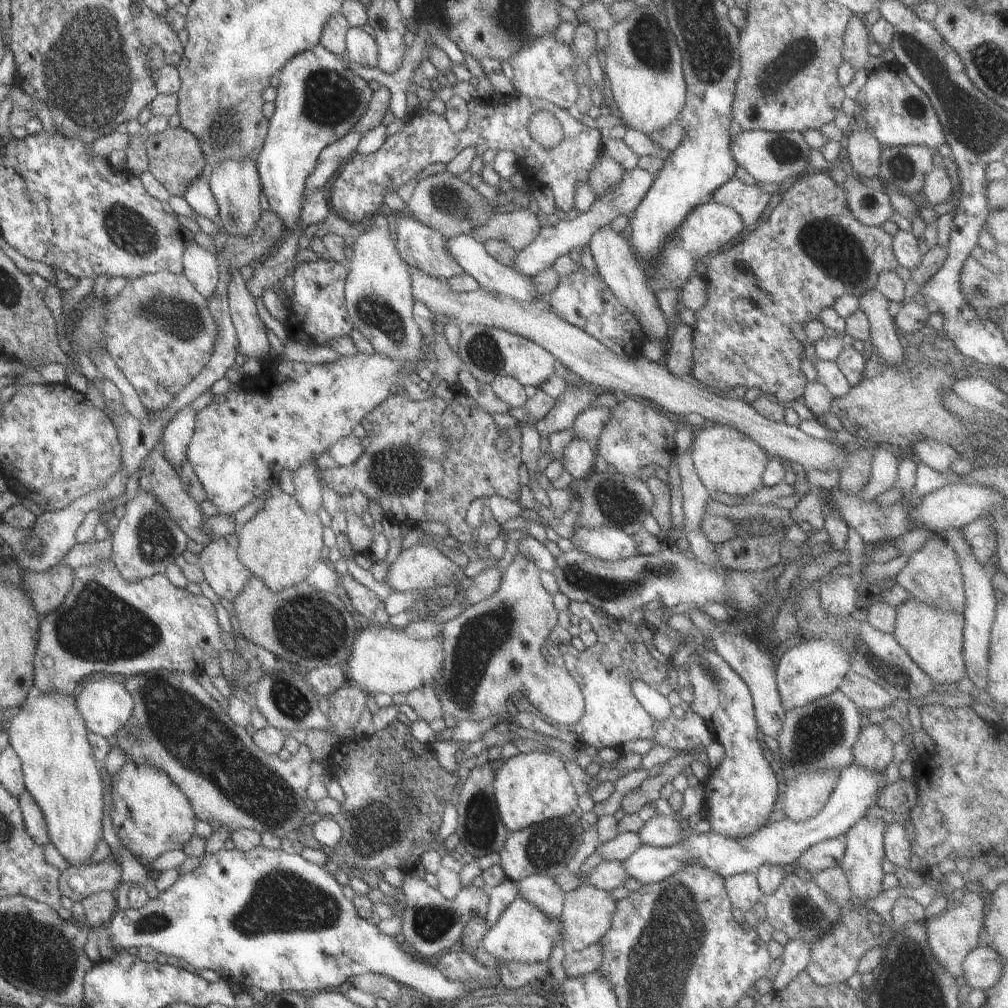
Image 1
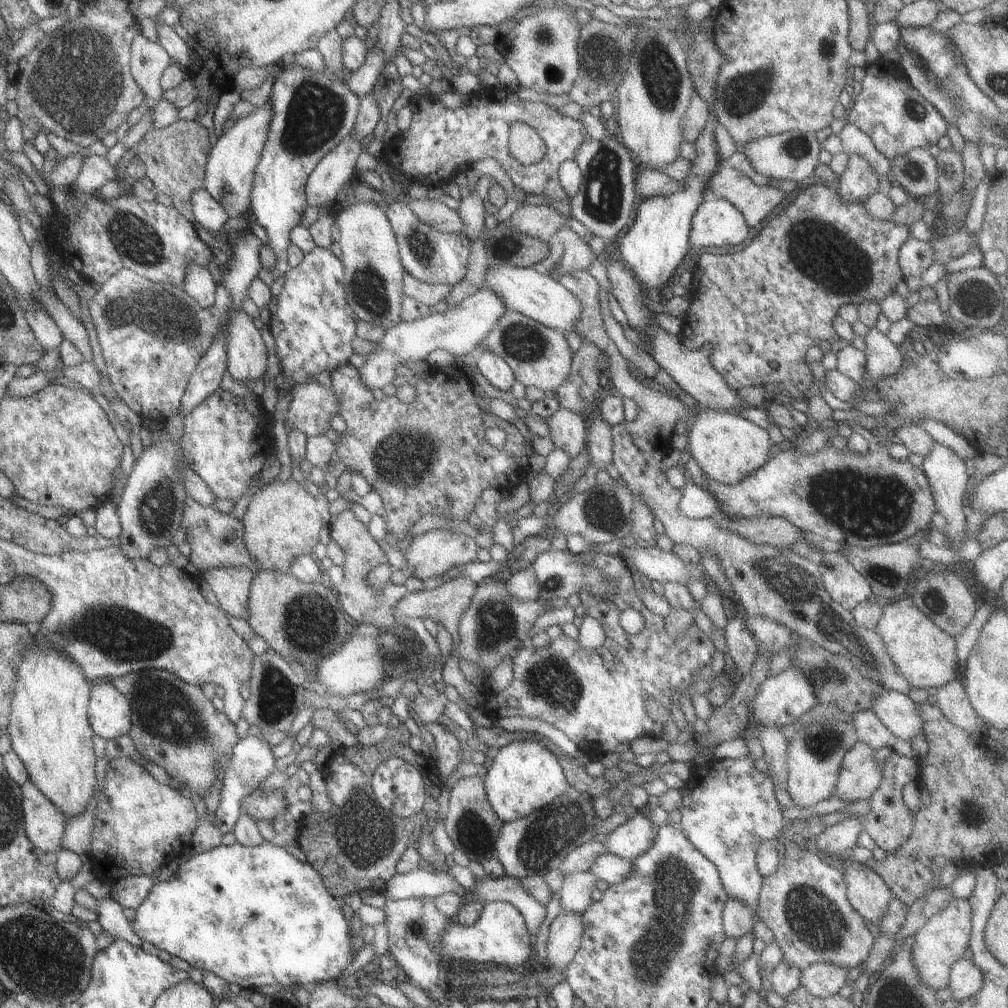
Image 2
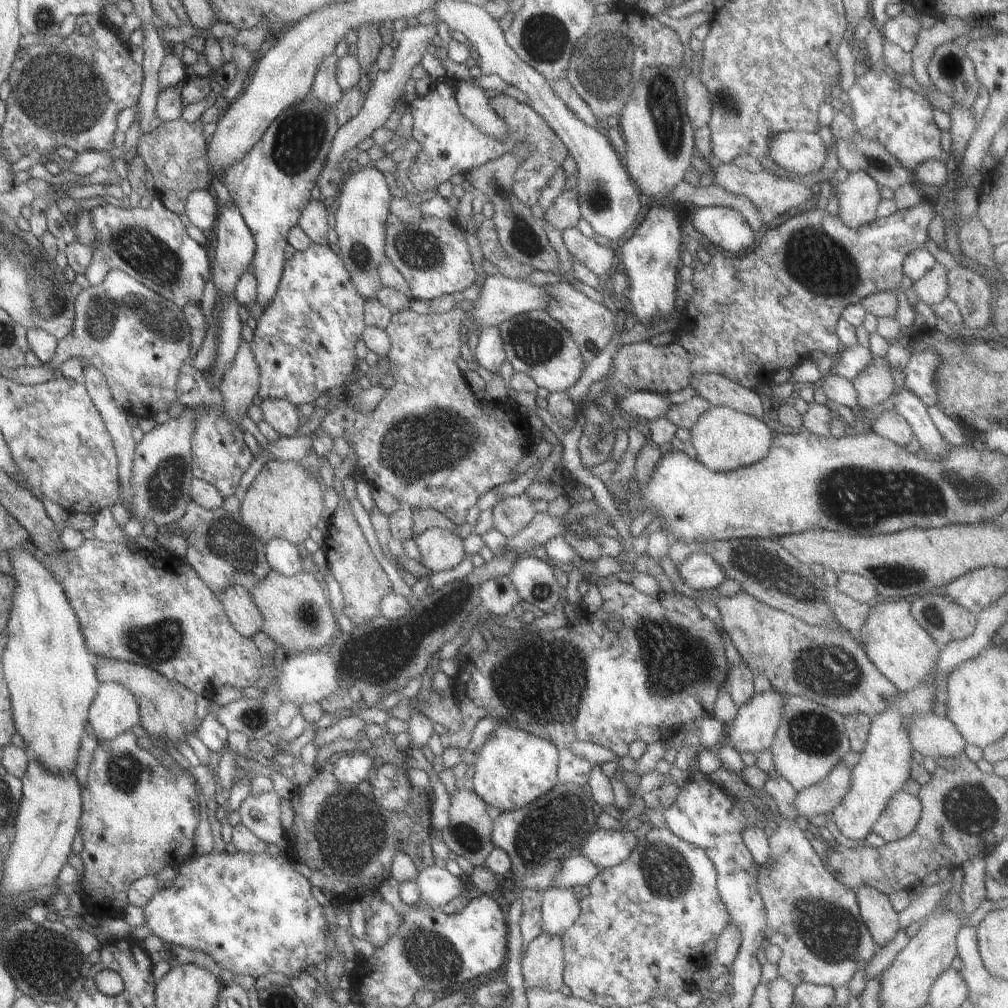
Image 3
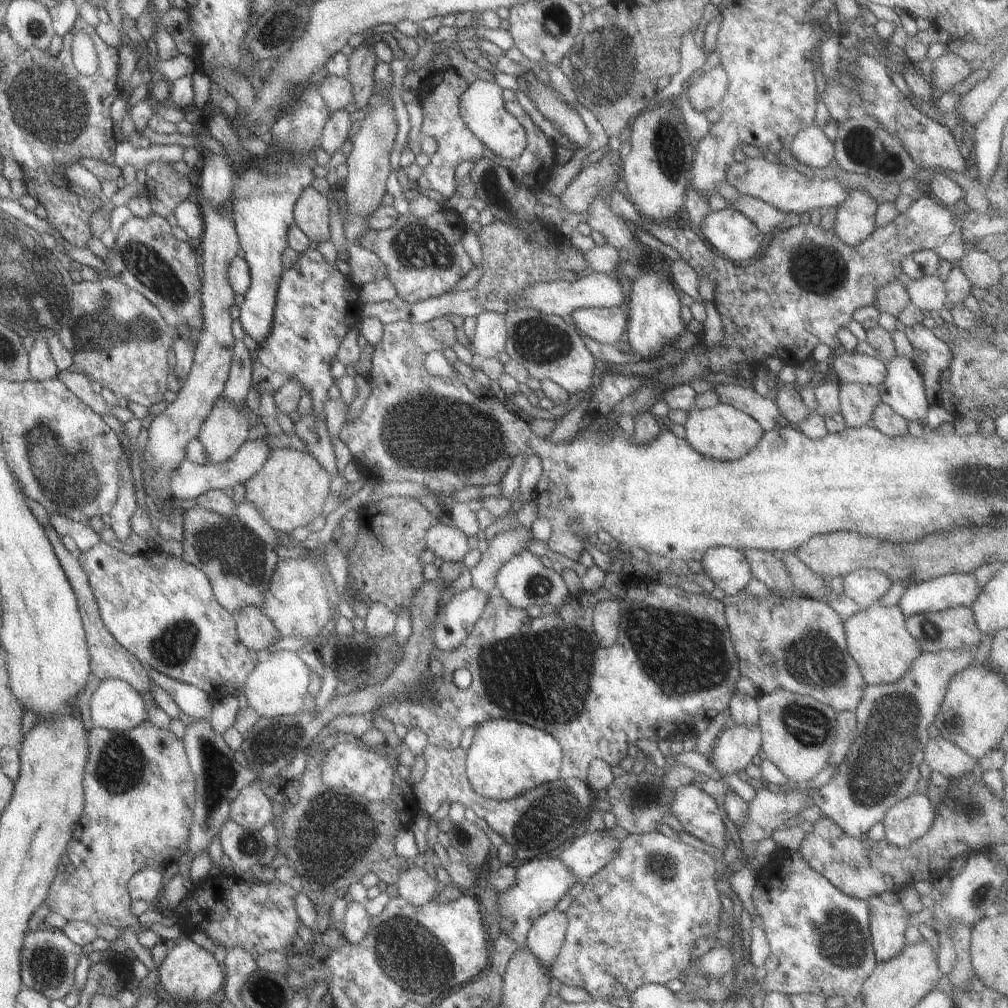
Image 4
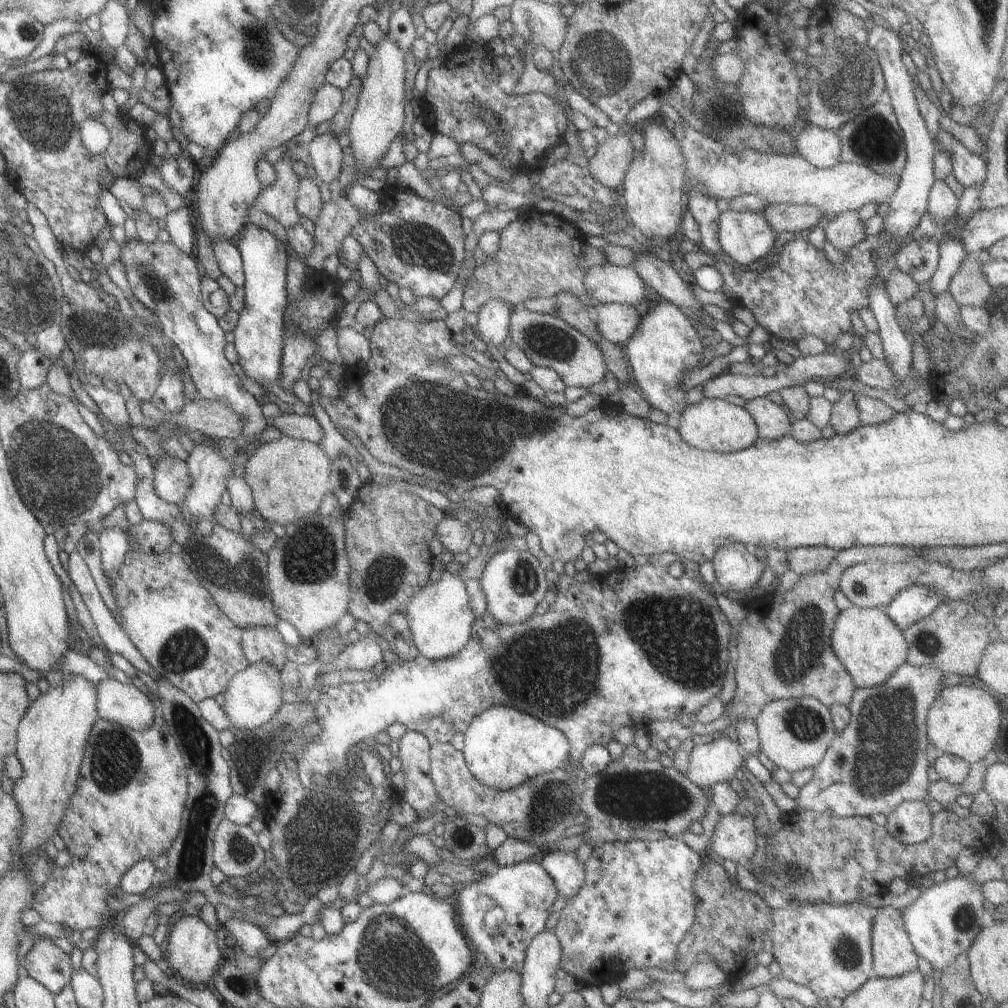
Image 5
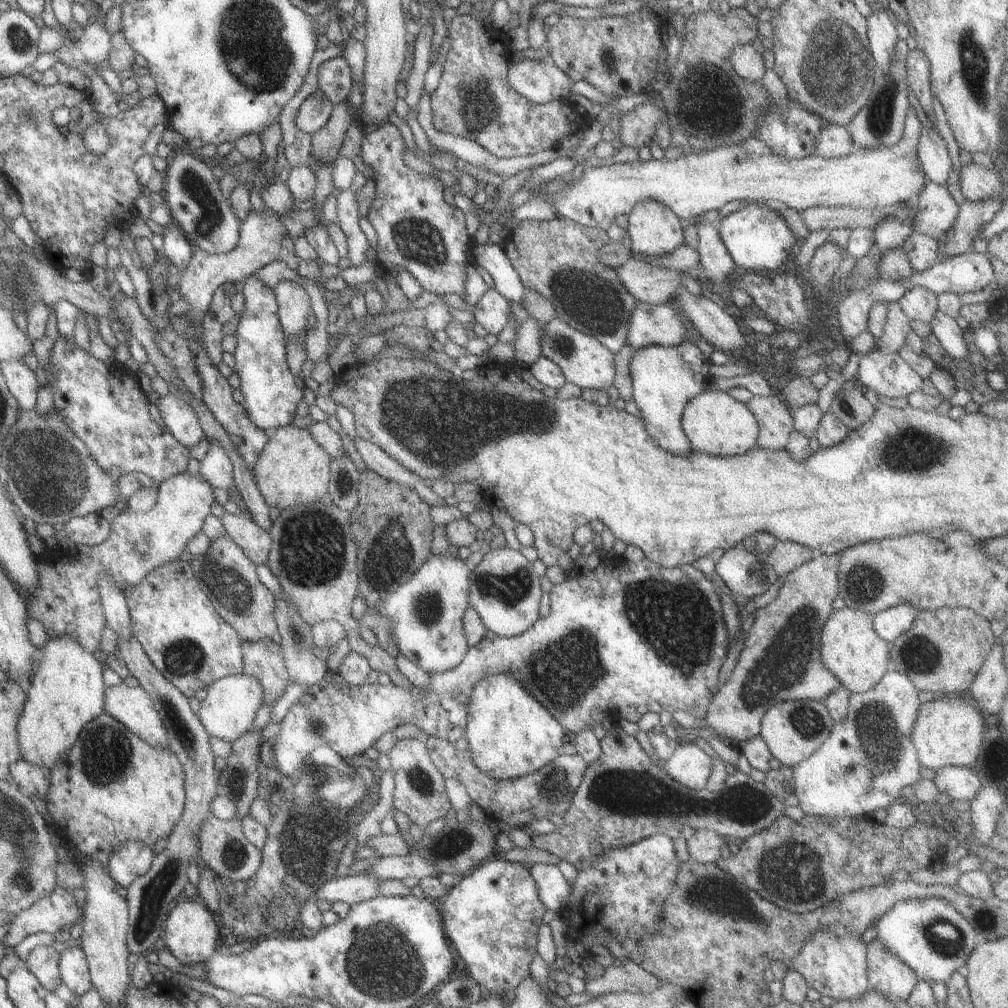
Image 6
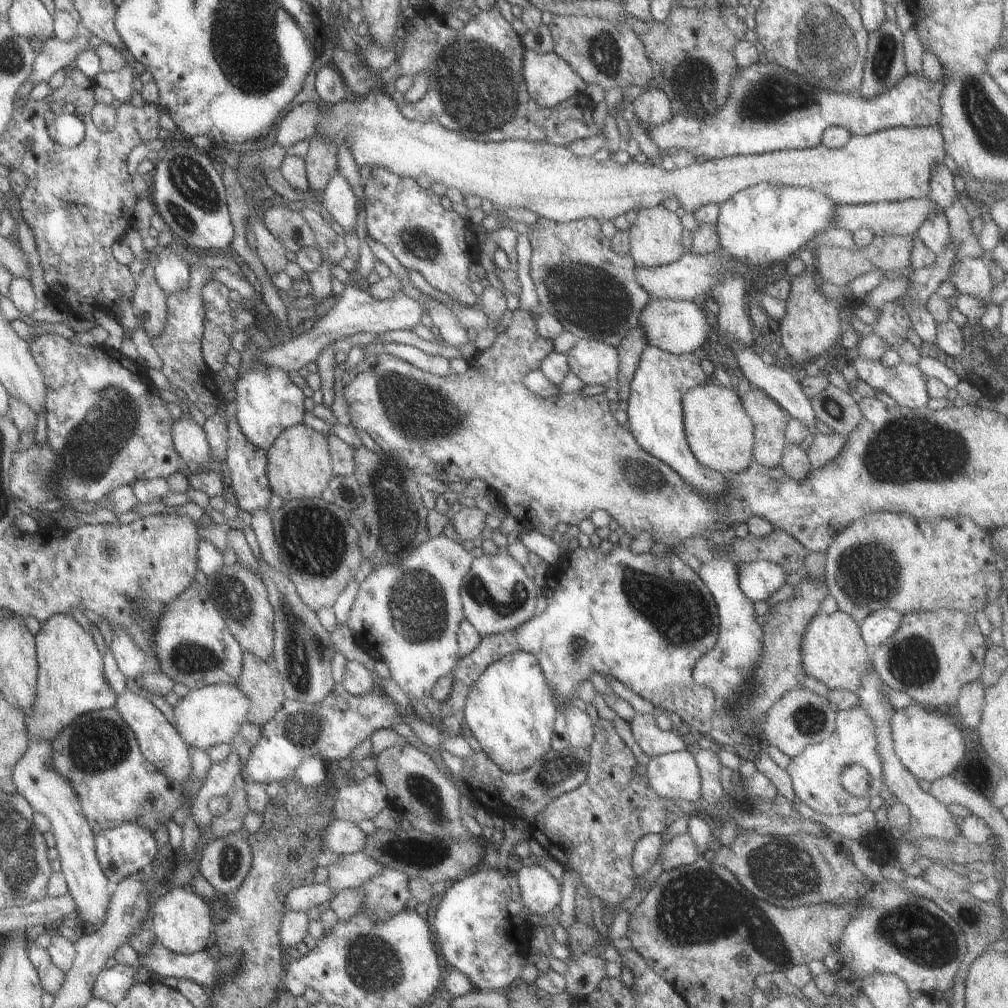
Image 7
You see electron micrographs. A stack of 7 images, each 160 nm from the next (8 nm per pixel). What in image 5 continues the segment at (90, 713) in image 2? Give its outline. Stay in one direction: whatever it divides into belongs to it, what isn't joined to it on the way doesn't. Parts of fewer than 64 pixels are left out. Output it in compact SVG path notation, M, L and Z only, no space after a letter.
M110 676L99 682L94 692L96 719L135 731L147 729L152 724L152 702L131 683L121 684Z

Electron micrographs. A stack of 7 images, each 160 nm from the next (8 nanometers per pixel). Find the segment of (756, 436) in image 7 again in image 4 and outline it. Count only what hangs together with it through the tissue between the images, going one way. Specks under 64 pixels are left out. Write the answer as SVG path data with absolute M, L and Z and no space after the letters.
M715 384L712 390L718 395L719 402L743 411L744 414L755 420L764 432L776 426L779 412L775 402L759 396L752 387Z

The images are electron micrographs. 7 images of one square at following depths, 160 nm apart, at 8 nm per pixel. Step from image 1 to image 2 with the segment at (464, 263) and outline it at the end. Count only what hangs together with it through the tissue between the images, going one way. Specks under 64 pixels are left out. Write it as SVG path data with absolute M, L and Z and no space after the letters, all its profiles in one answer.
M489 263L483 272L483 284L495 293L506 309L521 313L535 322L558 330L571 330L580 313L580 302L555 279L541 275L534 267L512 267L503 263Z

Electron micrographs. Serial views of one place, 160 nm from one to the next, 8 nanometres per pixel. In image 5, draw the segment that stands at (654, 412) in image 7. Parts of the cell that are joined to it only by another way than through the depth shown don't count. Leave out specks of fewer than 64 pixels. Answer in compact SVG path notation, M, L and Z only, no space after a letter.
M652 295L655 304L640 316L633 335L623 346L631 384L640 392L650 408L657 409L673 423L684 406L684 392L678 389L682 377L700 360L702 345L695 326L688 317L670 301Z

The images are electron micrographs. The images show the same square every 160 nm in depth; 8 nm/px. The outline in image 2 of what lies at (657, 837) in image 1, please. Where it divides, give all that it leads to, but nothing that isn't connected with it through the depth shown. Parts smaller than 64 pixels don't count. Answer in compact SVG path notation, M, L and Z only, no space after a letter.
M636 813L609 834L599 836L604 846L603 854L609 853L622 859L634 859L651 846L658 828L646 816Z

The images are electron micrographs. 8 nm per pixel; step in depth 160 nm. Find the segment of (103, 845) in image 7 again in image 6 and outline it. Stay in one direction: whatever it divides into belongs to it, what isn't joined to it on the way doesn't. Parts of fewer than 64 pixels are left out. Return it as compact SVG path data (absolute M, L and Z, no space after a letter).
M121 841L107 859L107 874L126 888L150 867L153 855L151 848L140 842Z

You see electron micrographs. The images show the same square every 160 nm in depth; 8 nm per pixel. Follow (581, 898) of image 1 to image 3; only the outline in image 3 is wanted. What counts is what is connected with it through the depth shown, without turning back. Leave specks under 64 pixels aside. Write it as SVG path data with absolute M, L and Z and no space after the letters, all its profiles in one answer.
M539 933L523 947L525 952L521 956L520 972L525 990L527 987L535 987L557 991L563 984L562 970L564 969L560 936Z

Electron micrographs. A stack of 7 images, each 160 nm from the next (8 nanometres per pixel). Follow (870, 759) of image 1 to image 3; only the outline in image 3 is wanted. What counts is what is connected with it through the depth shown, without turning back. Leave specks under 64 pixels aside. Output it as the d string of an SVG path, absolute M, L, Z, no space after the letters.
M837 763L821 781L796 791L793 808L799 816L813 817L831 812L845 797L850 785L850 768Z

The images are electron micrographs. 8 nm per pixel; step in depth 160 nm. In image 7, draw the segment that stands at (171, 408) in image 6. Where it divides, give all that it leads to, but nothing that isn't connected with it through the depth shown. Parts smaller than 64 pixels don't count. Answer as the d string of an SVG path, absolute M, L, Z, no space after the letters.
M185 414L171 424L172 445L175 452L193 469L208 470L208 444L206 434L191 417Z

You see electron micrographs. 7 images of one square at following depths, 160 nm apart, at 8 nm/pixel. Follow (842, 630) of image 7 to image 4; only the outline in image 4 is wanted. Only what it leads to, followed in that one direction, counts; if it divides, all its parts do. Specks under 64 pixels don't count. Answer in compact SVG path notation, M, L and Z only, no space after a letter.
M876 603L869 607L859 607L842 623L845 652L855 662L861 680L866 685L896 682L909 668L909 664L922 654L915 638L905 630L905 620L897 606Z

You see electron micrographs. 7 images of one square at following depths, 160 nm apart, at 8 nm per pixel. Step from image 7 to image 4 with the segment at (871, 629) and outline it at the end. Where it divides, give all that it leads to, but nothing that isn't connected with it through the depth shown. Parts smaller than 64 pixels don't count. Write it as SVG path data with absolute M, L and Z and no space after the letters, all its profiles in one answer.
M951 573L904 588L895 606L909 618L953 606L971 607L980 592L973 573Z

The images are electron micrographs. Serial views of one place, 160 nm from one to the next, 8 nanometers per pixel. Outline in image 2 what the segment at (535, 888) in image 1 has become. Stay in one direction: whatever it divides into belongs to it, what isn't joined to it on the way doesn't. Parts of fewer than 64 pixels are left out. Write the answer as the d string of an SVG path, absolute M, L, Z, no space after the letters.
M503 875L499 878L476 878L471 888L466 890L466 898L484 901L505 901L512 904L523 917L530 934L537 934L545 918L545 905L537 902L529 894L517 877Z

